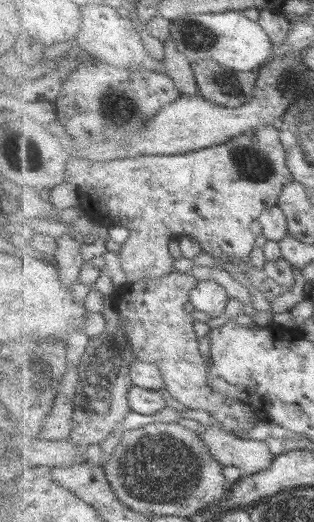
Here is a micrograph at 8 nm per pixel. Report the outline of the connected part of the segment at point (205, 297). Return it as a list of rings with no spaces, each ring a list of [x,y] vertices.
[[[216,279],[202,280],[191,291],[191,303],[200,311],[218,319],[226,313],[230,295]]]

